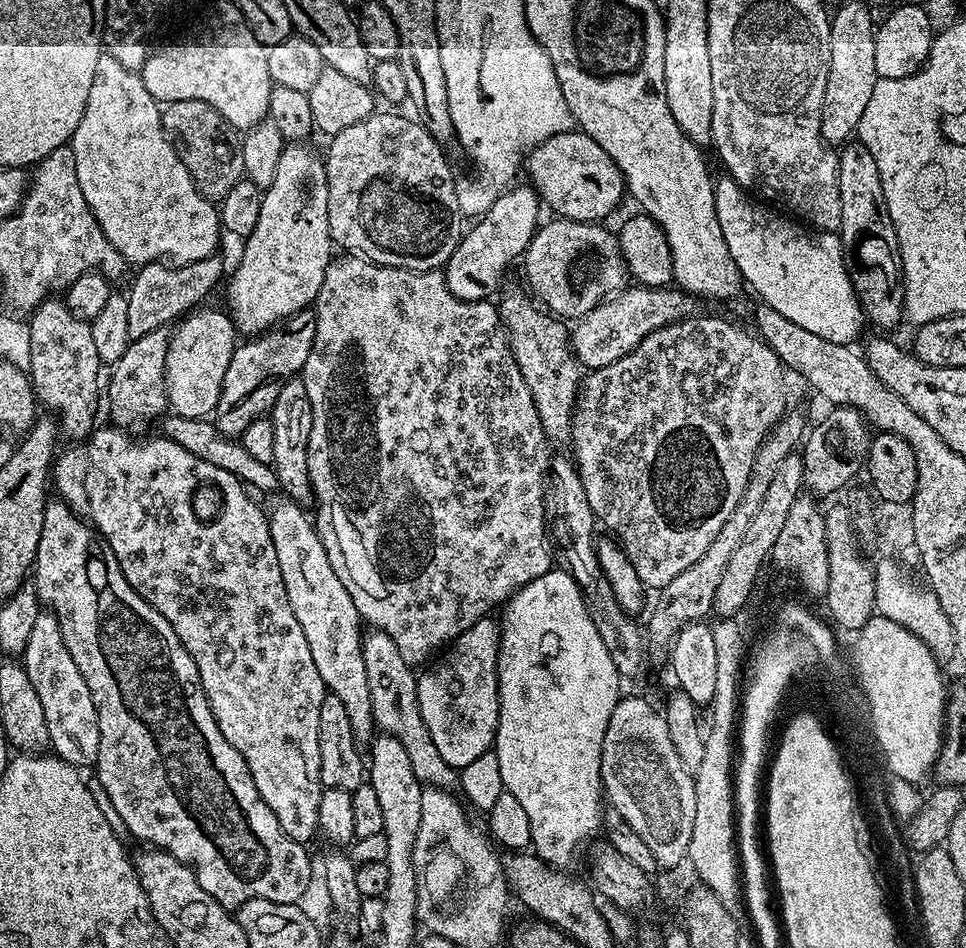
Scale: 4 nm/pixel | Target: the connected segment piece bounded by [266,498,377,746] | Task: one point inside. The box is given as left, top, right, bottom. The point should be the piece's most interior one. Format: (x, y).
(318, 596)

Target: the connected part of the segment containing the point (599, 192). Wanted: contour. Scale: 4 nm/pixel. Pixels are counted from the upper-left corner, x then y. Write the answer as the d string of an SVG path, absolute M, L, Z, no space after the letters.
M579 130L554 134L546 138L544 144L538 145L527 153L526 172L527 168L528 176L532 179L529 180L531 187L536 189L536 195L547 207L549 204L556 211L553 213L557 217L565 220L577 220L587 224L607 221L607 216L619 206L620 199L625 199L626 196L624 175L620 173L610 154L606 154L606 150L602 150L602 146L594 142L594 138L590 138L585 132Z

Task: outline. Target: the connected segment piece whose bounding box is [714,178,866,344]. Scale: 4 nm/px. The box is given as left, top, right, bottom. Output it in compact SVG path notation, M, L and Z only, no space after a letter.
M717 179L714 184L714 210L718 210L718 226L722 226L722 238L726 238L726 246L730 246L730 258L734 258L738 266L741 281L746 282L747 287L749 284L763 303L778 310L778 314L783 314L785 318L790 318L790 322L810 330L810 334L818 334L818 338L826 338L826 342L856 342L860 331L866 328L866 317L844 265L839 235L823 230L811 232L803 227L784 228L782 217L768 216L764 220L764 252L760 252L760 224L756 221L756 204L752 201L755 199L735 180L723 179Z

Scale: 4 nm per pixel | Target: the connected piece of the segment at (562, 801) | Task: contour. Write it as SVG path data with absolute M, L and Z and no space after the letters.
M553 570L542 574L542 578L534 578L534 582L522 586L509 598L503 612L496 671L500 680L500 717L494 751L504 791L518 798L530 818L535 855L553 868L564 870L576 851L602 828L606 807L604 784L600 781L602 742L610 714L614 714L614 706L622 698L622 672L617 657L606 646L602 634L598 634L598 626L594 626L584 605L584 594L570 574Z

